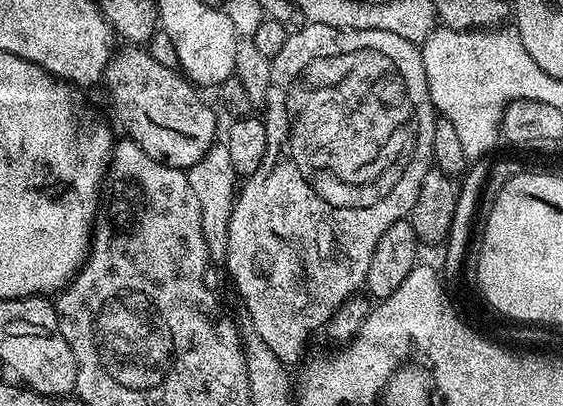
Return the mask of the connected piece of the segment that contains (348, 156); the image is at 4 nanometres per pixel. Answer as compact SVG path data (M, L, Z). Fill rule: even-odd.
M324 24L302 25L290 33L281 46L279 53L271 57L271 73L269 74L269 90L265 105L265 123L267 126L267 149L261 166L252 176L246 177L247 184L238 189L233 206L233 214L229 218L229 242L225 267L231 271L235 279L235 288L243 295L243 304L251 315L251 324L255 327L254 335L271 348L273 354L285 366L292 366L303 356L303 347L314 338L315 332L322 333L335 313L366 285L369 274L369 258L373 258L373 250L377 250L377 241L381 234L393 226L393 222L408 219L411 208L421 190L422 179L433 168L432 152L435 119L437 113L431 102L427 89L425 66L420 45L409 42L397 34L389 34L385 30L357 30L356 28L334 28Z

